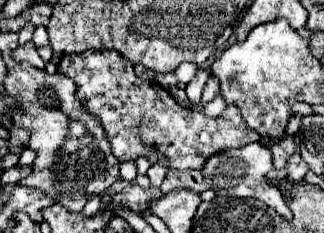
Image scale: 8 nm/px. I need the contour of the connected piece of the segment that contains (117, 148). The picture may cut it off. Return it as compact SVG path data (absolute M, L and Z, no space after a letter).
M88 49L78 55L64 55L58 63L58 73L76 83L78 101L90 115L98 117L110 141L112 153L120 163L146 157L150 165L166 159L168 169L176 171L202 169L206 155L214 151L244 147L260 141L258 133L250 131L250 127L242 123L236 107L226 107L218 119L210 119L202 111L184 109L158 83L140 79L134 73L134 63L114 49Z

